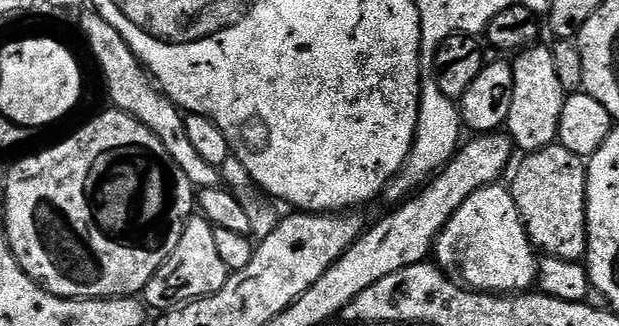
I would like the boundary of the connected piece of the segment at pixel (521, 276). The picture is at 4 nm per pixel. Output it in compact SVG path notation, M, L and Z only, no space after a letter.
M496 182L478 188L449 218L449 222L435 239L433 249L434 263L438 264L453 280L459 281L464 288L473 288L477 292L494 292L496 294L518 294L528 291L537 280L537 252L527 237L517 202L513 202L510 187Z

